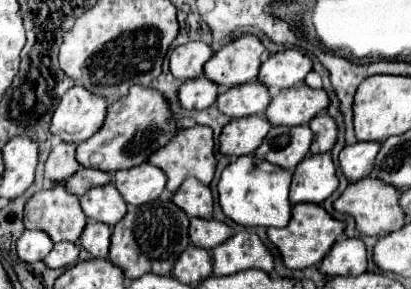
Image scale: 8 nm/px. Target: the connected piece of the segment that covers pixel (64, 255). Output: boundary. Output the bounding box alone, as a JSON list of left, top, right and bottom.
[44,242,80,268]

